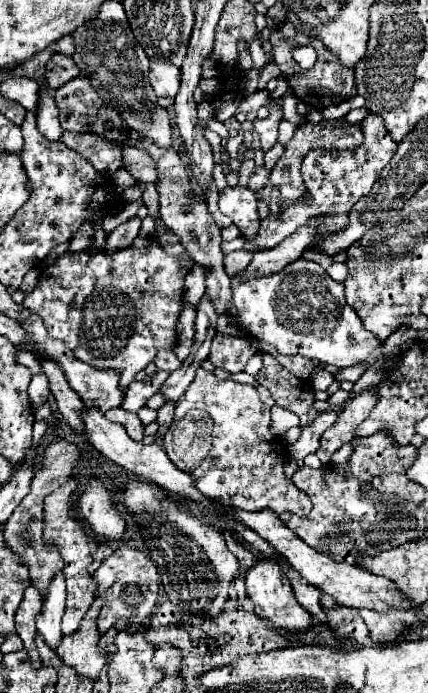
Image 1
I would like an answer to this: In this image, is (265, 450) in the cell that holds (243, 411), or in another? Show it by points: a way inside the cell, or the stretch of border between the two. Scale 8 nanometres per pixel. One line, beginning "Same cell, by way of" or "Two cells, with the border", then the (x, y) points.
Same cell, by way of (259, 447)

